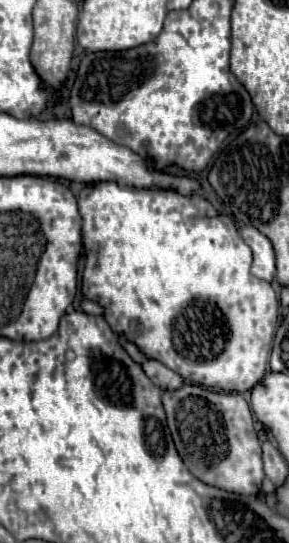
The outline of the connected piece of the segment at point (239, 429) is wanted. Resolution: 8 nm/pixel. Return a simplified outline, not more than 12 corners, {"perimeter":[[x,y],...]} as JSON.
{"perimeter":[[164,391],[178,455],[202,483],[258,495],[262,445],[240,393]]}

